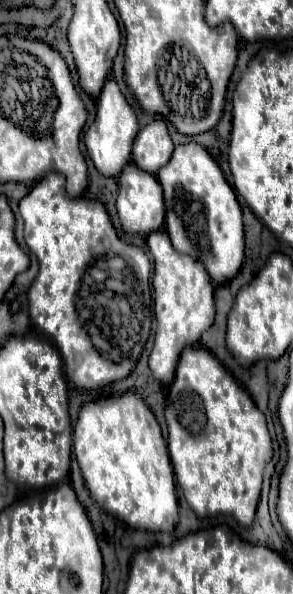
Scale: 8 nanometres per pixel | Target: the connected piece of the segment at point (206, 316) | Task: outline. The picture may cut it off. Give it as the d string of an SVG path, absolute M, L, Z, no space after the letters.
M161 230L151 232L151 236L147 236L147 248L155 262L151 284L155 292L155 320L157 320L157 334L153 350L149 354L149 368L159 382L171 384L181 350L185 346L197 344L203 332L213 324L215 316L213 286L207 272L203 272L203 264L191 260L191 256L187 254L175 252L165 232Z

